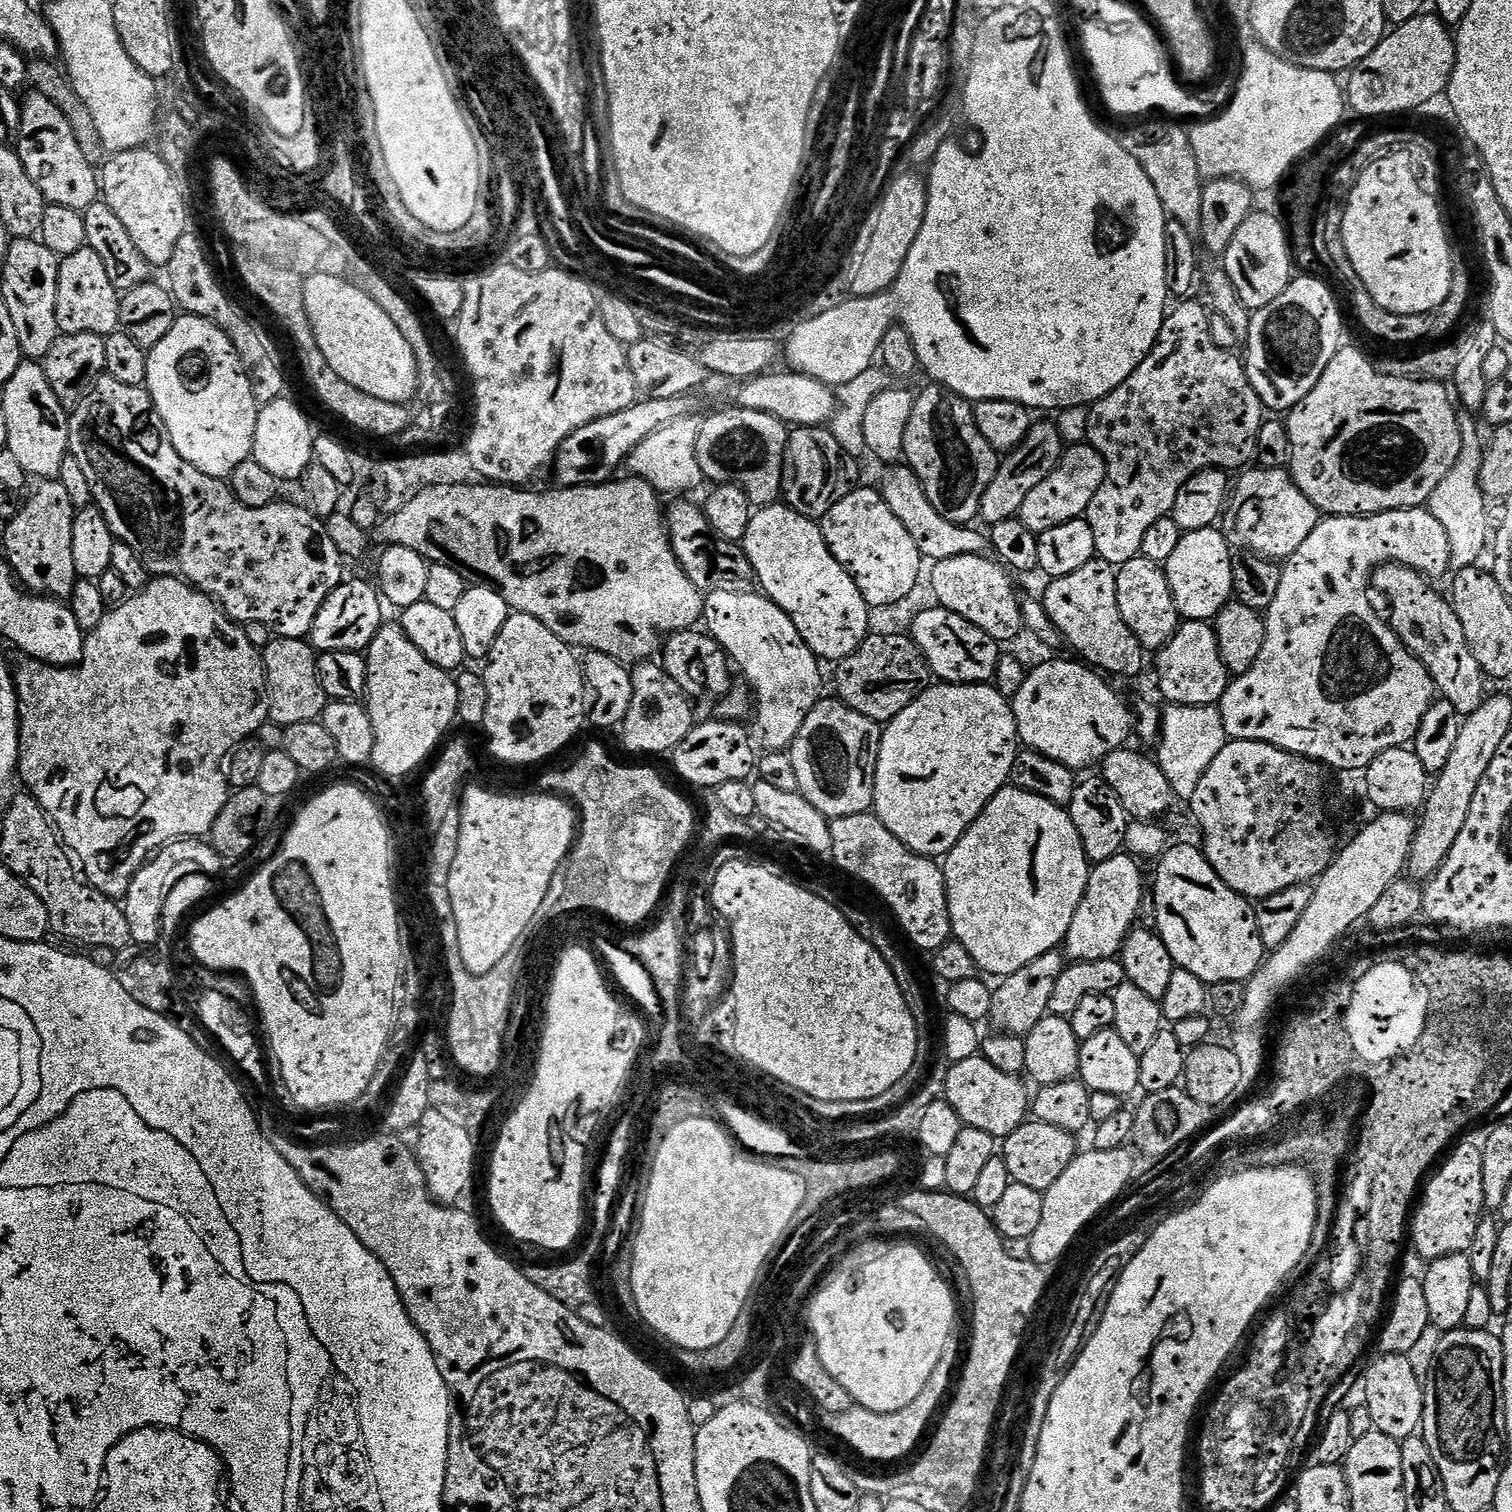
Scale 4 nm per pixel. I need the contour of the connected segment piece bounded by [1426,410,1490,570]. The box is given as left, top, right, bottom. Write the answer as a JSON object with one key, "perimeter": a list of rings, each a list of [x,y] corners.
{"perimeter":[[[1467,410],[1457,411],[1456,421],[1460,424],[1462,450],[1458,454],[1458,462],[1438,482],[1438,490],[1434,490],[1426,505],[1429,512],[1442,522],[1442,530],[1446,530],[1446,538],[1450,538],[1451,567],[1459,570],[1470,568],[1481,563],[1480,555],[1484,547],[1490,544],[1490,528],[1488,532],[1488,508],[1484,491],[1480,488],[1480,471],[1486,451],[1485,445],[1480,445],[1480,432],[1476,429],[1473,413]]]}

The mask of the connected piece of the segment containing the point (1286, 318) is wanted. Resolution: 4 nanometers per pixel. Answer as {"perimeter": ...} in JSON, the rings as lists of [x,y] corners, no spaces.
{"perimeter":[[[1312,274],[1297,275],[1286,286],[1286,290],[1282,290],[1282,294],[1278,294],[1278,298],[1270,302],[1270,306],[1262,306],[1252,312],[1246,341],[1248,353],[1243,353],[1242,359],[1244,369],[1248,372],[1248,380],[1264,403],[1265,409],[1272,411],[1273,408],[1281,414],[1291,412],[1294,406],[1298,406],[1298,402],[1306,398],[1306,394],[1310,394],[1310,390],[1314,390],[1314,386],[1318,386],[1318,378],[1322,378],[1326,366],[1330,366],[1334,354],[1342,347],[1340,335],[1344,332],[1344,320],[1340,317],[1336,296],[1316,278]]]}

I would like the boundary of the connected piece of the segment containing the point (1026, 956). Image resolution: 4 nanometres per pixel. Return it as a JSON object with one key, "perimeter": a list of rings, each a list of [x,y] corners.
{"perimeter":[[[1006,786],[982,810],[982,814],[962,834],[954,847],[943,857],[942,867],[944,870],[944,881],[948,887],[948,905],[950,906],[950,918],[952,919],[952,934],[955,939],[966,946],[970,958],[974,958],[977,969],[981,973],[989,972],[995,978],[1003,978],[1022,970],[1034,958],[1042,958],[1047,952],[1055,952],[1063,945],[1064,936],[1070,930],[1070,922],[1074,922],[1074,910],[1078,910],[1078,902],[1082,902],[1088,873],[1090,871],[1090,861],[1088,855],[1084,852],[1082,838],[1078,838],[1078,830],[1074,830],[1074,822],[1068,817],[1067,811],[1061,805],[1050,802],[1038,794],[1030,794],[1021,788]]]}

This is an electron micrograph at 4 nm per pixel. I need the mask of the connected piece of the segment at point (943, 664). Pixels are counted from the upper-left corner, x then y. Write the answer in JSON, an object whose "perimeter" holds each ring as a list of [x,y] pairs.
{"perimeter":[[[937,607],[916,612],[910,635],[922,650],[933,677],[946,684],[987,684],[996,675],[1002,655],[1001,645],[986,630],[966,622],[962,614]]]}

